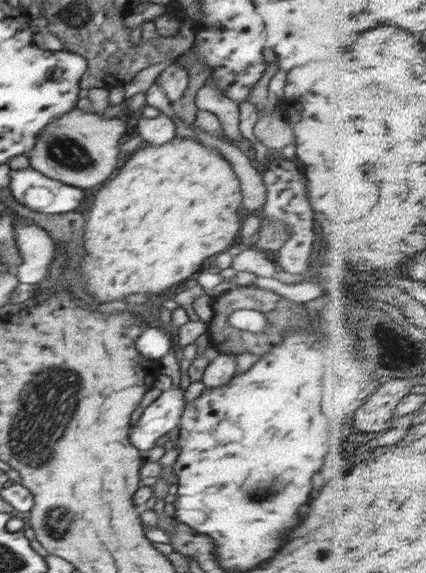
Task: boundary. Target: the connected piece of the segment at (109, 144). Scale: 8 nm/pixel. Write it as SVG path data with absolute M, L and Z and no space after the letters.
M77 106L69 113L53 118L39 133L30 152L30 166L44 177L76 186L82 190L92 189L96 184L110 178L116 170L120 138L126 130L126 122L108 119L92 112L84 112Z

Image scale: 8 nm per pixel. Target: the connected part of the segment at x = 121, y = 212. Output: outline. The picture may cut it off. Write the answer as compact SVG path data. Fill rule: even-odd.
M175 136L171 141L162 145L144 144L134 153L130 153L130 160L120 168L120 172L116 174L116 178L112 178L104 188L100 188L94 196L94 203L90 210L86 212L84 217L86 222L84 225L84 251L86 257L82 260L82 276L86 278L88 286L86 292L92 294L96 300L100 302L108 302L108 300L118 300L124 298L128 294L138 294L144 292L148 295L162 294L166 288L174 286L194 275L204 264L206 258L210 258L215 254L225 252L227 250L234 251L233 242L238 232L241 230L244 214L242 211L243 196L241 194L241 183L233 172L233 166L222 156L219 151L215 151L210 147L202 145L196 139L185 139L181 136Z

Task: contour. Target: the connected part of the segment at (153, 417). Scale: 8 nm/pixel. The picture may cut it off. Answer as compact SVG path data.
M172 386L167 391L162 391L162 394L146 407L142 418L136 422L130 434L131 443L139 450L140 455L154 447L158 438L177 427L185 407L185 395L186 390Z

